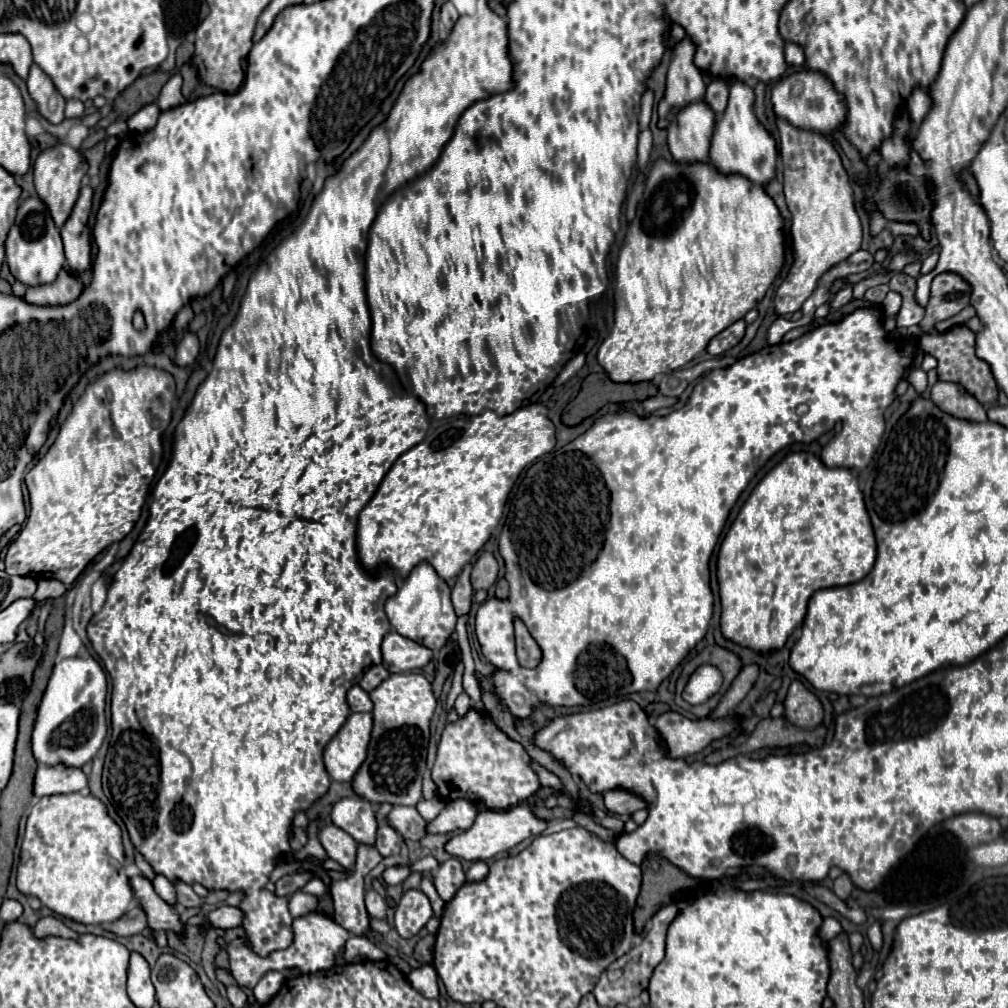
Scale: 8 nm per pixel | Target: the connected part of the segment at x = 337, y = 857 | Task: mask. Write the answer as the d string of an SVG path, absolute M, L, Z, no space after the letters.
M328 823L320 833L320 841L322 841L322 847L326 849L330 859L334 859L336 863L340 863L346 869L354 867L358 843L346 831Z

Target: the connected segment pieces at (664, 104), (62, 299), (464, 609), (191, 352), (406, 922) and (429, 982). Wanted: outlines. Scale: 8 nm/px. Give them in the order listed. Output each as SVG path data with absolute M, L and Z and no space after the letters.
M690 37L678 41L672 49L666 95L658 105L662 127L666 125L666 115L672 107L686 107L690 103L704 99L706 85L702 81L702 71L694 63L694 53L696 53L696 45Z
M62 269L54 283L28 287L24 301L32 305L66 305L82 293L84 285L66 269Z
M466 565L462 573L456 577L456 583L452 587L452 605L458 617L466 615L470 611L470 601L472 601L472 585L470 585L470 571L472 565Z
M192 332L186 333L186 335L182 337L182 341L178 343L178 347L176 347L176 353L174 353L174 363L176 363L176 365L182 365L182 367L192 365L192 363L194 363L197 359L200 349L201 345L198 335Z
M406 891L396 907L394 927L400 937L414 937L434 917L430 899L422 891Z
M426 963L426 965L420 965L418 969L412 969L412 973L408 975L408 981L424 997L438 999L438 973L432 963Z

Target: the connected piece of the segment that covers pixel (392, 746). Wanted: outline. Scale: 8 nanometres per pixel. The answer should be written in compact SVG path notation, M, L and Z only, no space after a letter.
M398 673L382 681L372 693L374 729L368 757L356 777L354 789L370 803L416 805L422 799L422 775L426 769L426 747L430 739L430 717L436 709L430 681L422 673Z

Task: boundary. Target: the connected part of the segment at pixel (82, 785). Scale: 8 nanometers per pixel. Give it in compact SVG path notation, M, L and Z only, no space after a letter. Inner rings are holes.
M38 765L36 777L34 777L34 795L46 797L46 795L60 795L60 793L76 793L86 789L88 779L82 773L82 769L70 769L64 765L48 767Z

